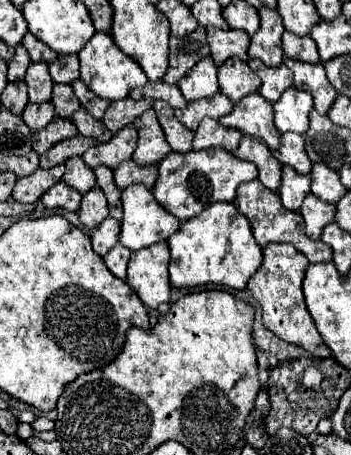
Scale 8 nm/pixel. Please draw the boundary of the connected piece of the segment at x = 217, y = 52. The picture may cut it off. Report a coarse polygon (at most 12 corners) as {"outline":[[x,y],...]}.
{"outline":[[207,27],[211,57],[249,61],[245,31]]}

